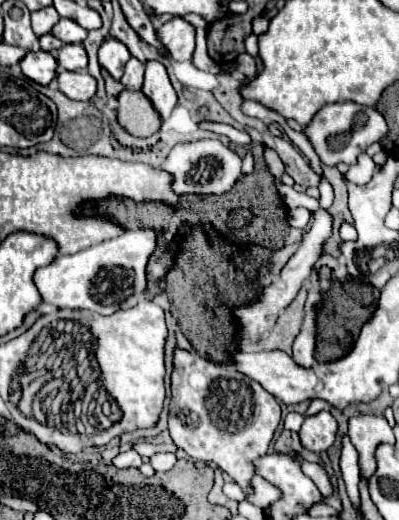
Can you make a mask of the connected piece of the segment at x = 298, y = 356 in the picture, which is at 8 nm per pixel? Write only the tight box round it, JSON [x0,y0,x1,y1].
[293,275,321,369]

